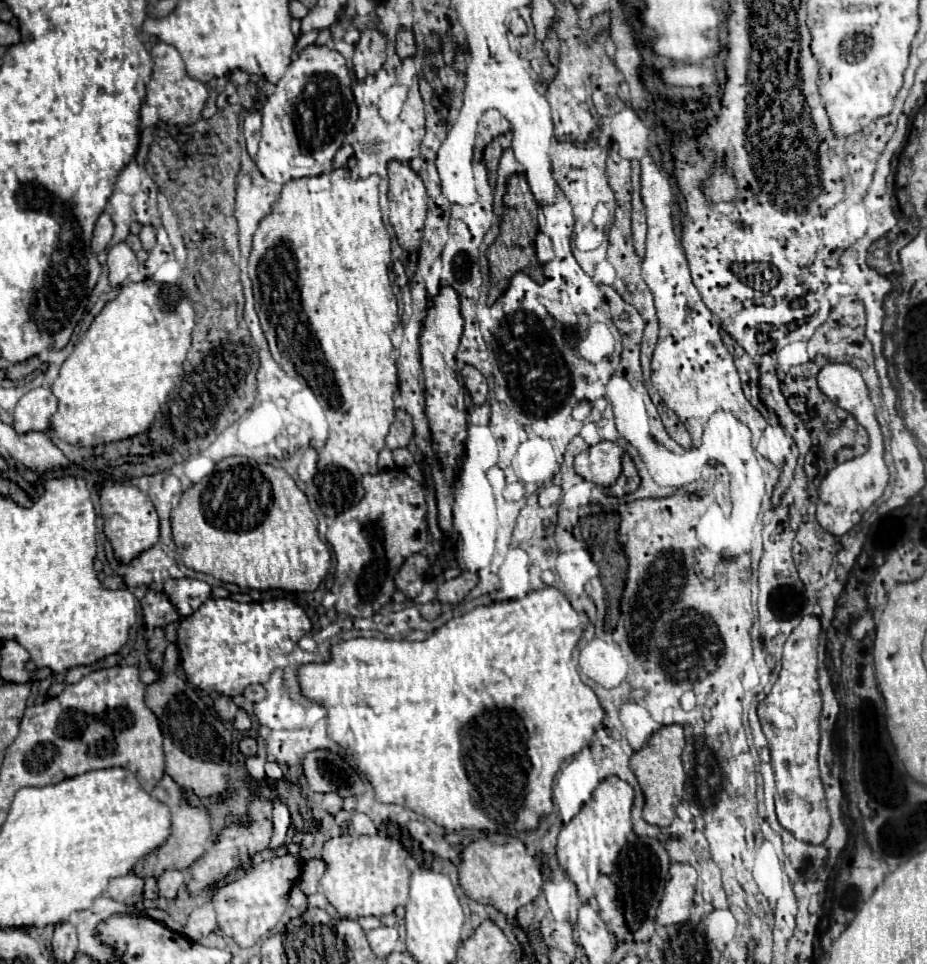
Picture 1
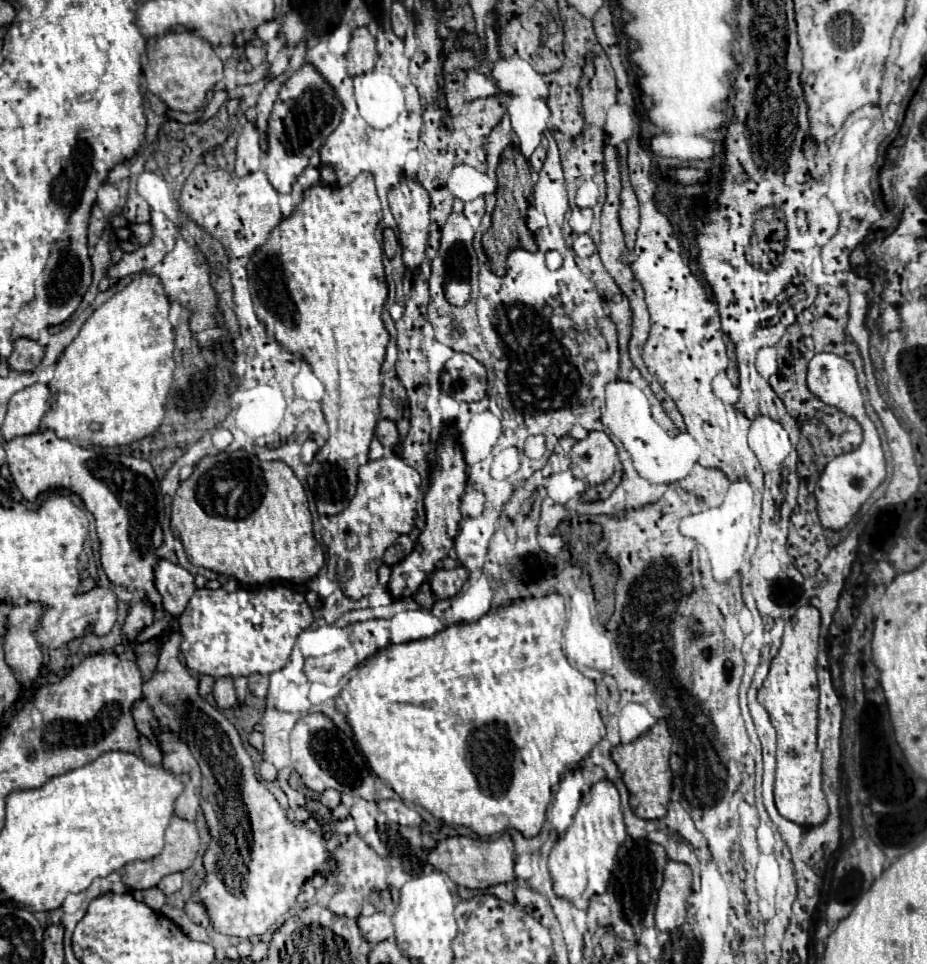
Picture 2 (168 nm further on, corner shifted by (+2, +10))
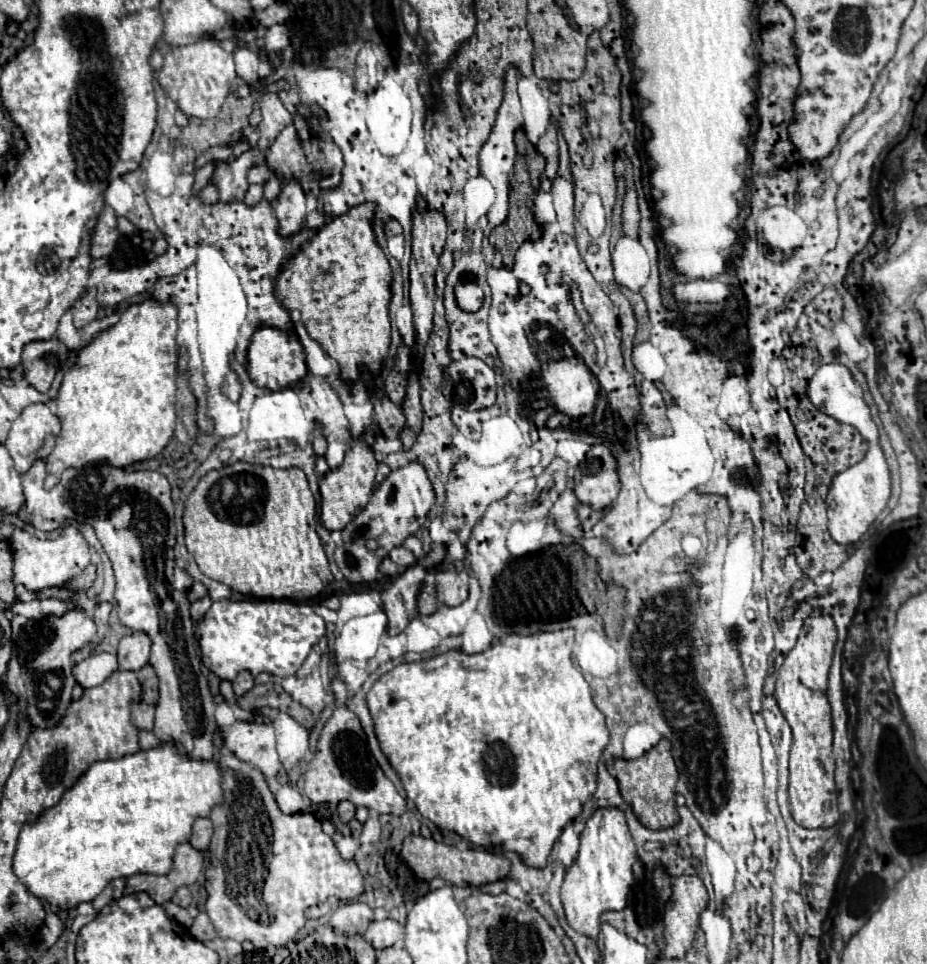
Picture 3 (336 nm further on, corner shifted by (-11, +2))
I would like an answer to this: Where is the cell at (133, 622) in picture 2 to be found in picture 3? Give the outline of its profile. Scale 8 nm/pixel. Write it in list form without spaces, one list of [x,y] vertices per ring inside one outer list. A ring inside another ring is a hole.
[[[135,632],[119,642],[119,670],[139,670],[149,662],[151,638],[145,632]]]

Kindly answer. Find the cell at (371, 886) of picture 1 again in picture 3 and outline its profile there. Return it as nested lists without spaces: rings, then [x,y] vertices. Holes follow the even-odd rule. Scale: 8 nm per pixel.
[[[361,902],[341,904],[329,920],[331,926],[335,926],[339,932],[349,936],[363,934],[371,922],[373,922],[373,910]]]

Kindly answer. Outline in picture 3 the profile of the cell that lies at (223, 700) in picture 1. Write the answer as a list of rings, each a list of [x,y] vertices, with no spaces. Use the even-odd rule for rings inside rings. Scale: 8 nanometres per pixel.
[[[241,672],[241,674],[237,674],[237,678],[233,680],[233,690],[235,690],[235,696],[237,696],[237,698],[243,696],[243,694],[247,694],[253,686],[255,686],[255,684],[253,684],[253,676],[251,676],[249,672]]]

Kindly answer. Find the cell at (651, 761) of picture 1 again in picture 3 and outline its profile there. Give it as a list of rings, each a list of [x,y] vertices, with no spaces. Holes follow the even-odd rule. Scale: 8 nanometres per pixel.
[[[661,738],[659,744],[655,744],[647,754],[635,760],[623,760],[617,758],[611,766],[611,760],[607,762],[609,770],[615,768],[615,778],[621,786],[621,794],[625,794],[625,800],[633,806],[633,812],[637,814],[639,822],[651,830],[661,830],[675,826],[679,822],[677,806],[675,806],[675,784],[679,778],[675,760],[671,756],[671,742],[667,738]]]

